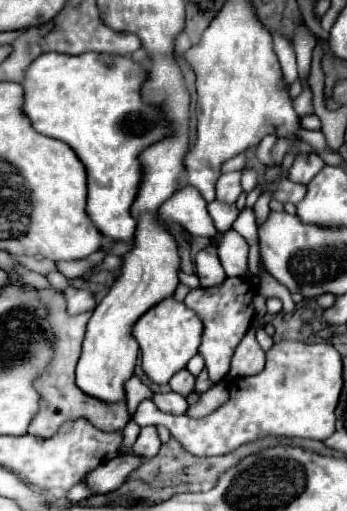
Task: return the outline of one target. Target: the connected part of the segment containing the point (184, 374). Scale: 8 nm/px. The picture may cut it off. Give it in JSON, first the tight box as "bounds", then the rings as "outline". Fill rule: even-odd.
{"bounds":[170,369,194,397],"outline":[[[180,369],[172,379],[170,379],[172,391],[188,397],[194,391],[194,375],[188,369]]]}

